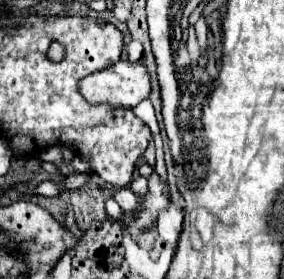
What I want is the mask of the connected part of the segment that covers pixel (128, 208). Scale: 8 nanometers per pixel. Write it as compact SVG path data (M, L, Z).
M118 189L112 193L112 197L126 215L132 215L138 209L138 197L132 193L132 189Z

